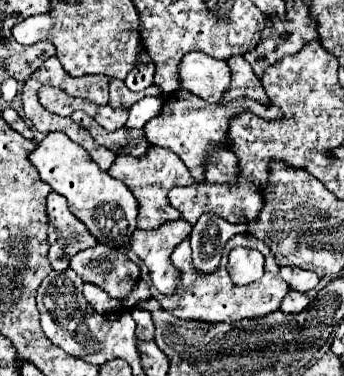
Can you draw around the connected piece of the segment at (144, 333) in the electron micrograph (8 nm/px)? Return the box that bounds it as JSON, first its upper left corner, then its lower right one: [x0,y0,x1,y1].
[131,308,155,342]

